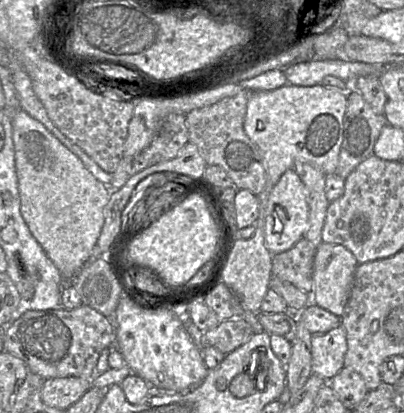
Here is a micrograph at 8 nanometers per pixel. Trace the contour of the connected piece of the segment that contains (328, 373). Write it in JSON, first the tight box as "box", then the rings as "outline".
{"box":[312,325,347,382],"outline":[[[342,325],[326,332],[312,334],[312,373],[329,382],[343,367],[347,352],[346,332]]]}

